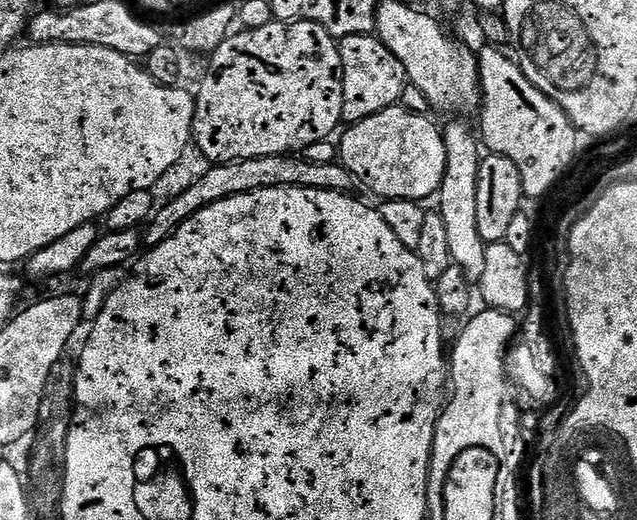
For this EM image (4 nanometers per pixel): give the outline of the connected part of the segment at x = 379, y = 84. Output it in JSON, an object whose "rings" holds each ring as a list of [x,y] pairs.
{"rings":[[[374,34],[348,36],[338,42],[338,51],[342,61],[342,79],[344,80],[343,123],[353,124],[384,112],[389,106],[399,105],[402,93],[408,84],[404,64],[388,52],[388,48]]]}

